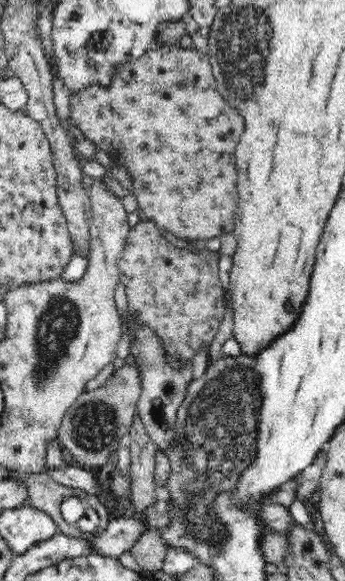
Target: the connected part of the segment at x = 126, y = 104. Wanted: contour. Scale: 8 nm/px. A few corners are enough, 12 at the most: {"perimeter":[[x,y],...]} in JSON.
{"perimeter":[[161,44],[70,99],[138,210],[231,234],[243,115]]}

